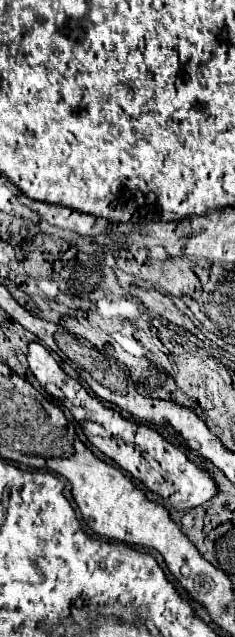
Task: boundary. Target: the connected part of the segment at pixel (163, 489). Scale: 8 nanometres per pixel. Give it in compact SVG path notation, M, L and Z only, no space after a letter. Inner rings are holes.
M34 341L28 345L28 365L34 377L38 379L38 383L42 385L42 389L52 399L60 401L64 407L70 409L70 413L82 427L86 439L98 451L102 451L118 467L128 471L134 479L140 479L150 491L158 493L176 511L194 509L214 497L216 483L200 467L196 467L180 449L170 445L154 427L124 419L118 411L104 407L78 381L74 381L70 375L64 373L64 369L56 363L56 359L42 343Z

